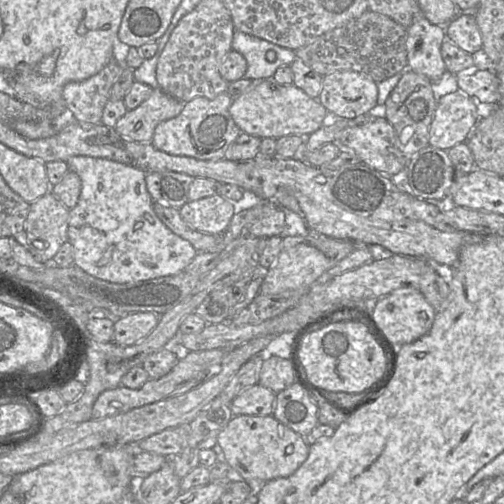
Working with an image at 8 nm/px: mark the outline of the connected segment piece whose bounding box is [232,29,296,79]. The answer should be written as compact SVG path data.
M235 29L232 49L241 53L247 62L242 78L265 79L272 77L281 65L290 65L295 59L291 49Z

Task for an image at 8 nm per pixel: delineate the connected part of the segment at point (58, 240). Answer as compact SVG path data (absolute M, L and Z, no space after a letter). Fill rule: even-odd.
M50 191L30 203L24 230L45 242L44 250L29 245L29 251L38 261L52 263L52 258L68 241L69 212L70 209Z

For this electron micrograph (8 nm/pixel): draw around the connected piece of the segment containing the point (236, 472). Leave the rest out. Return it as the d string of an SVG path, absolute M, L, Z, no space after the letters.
M272 415L233 416L219 434L217 446L233 470L233 476L262 482L292 475L305 462L309 453L309 446L304 443L304 438Z

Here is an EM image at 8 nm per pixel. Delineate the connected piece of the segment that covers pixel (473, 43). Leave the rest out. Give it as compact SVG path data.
M460 13L445 25L446 38L474 54L483 47L482 34L472 13Z

